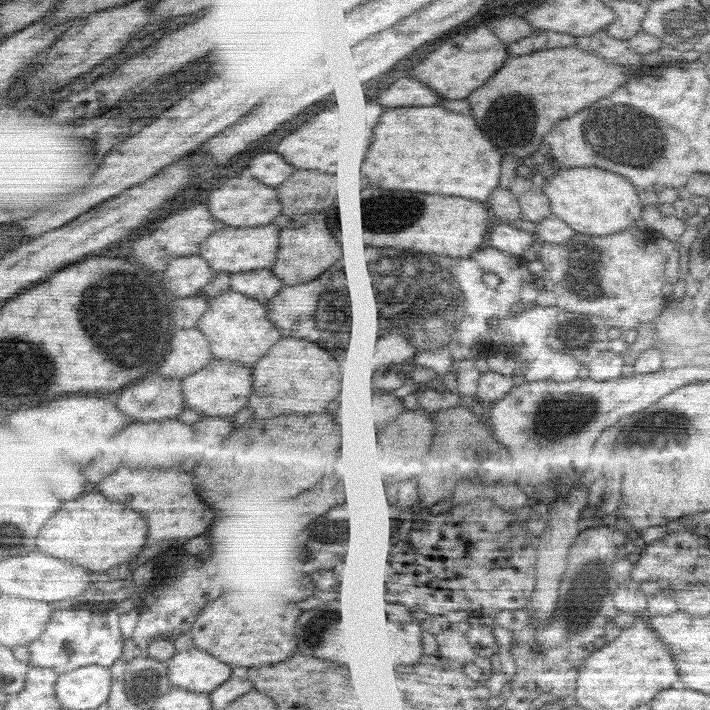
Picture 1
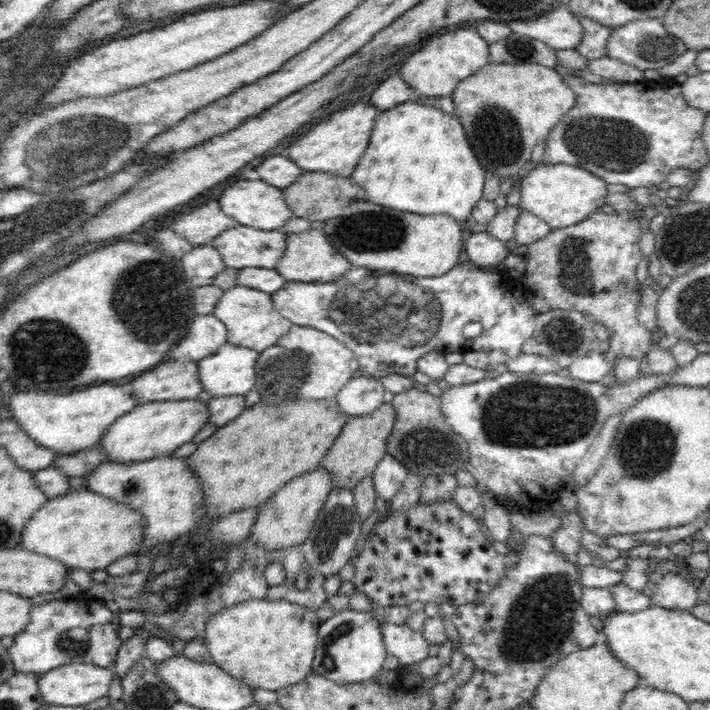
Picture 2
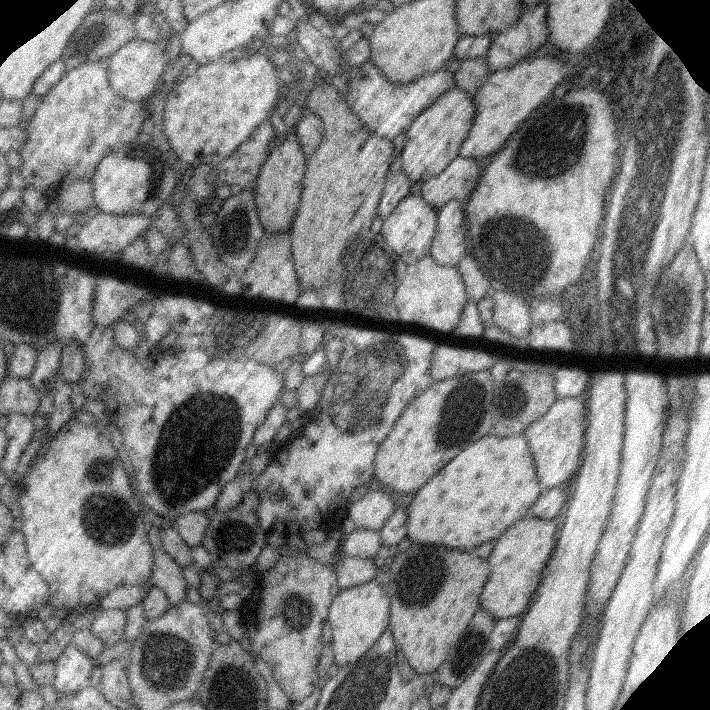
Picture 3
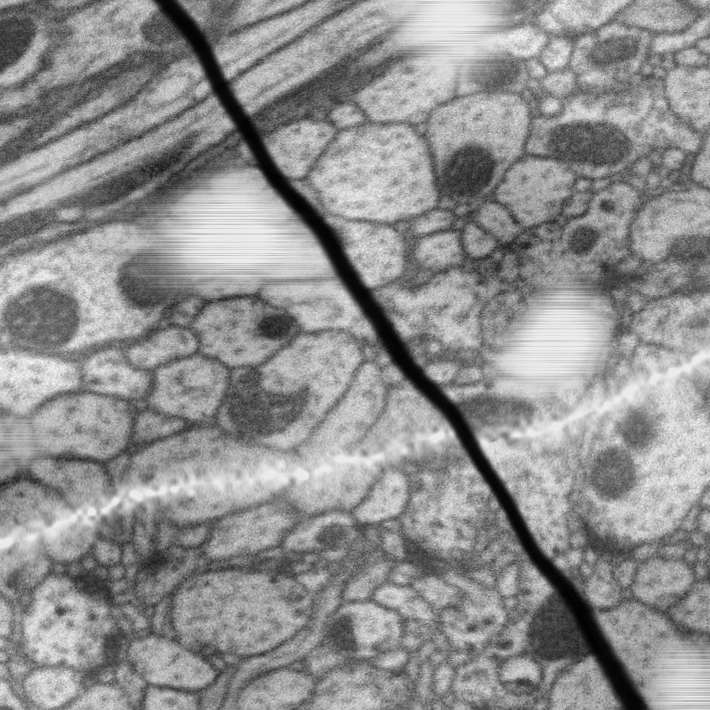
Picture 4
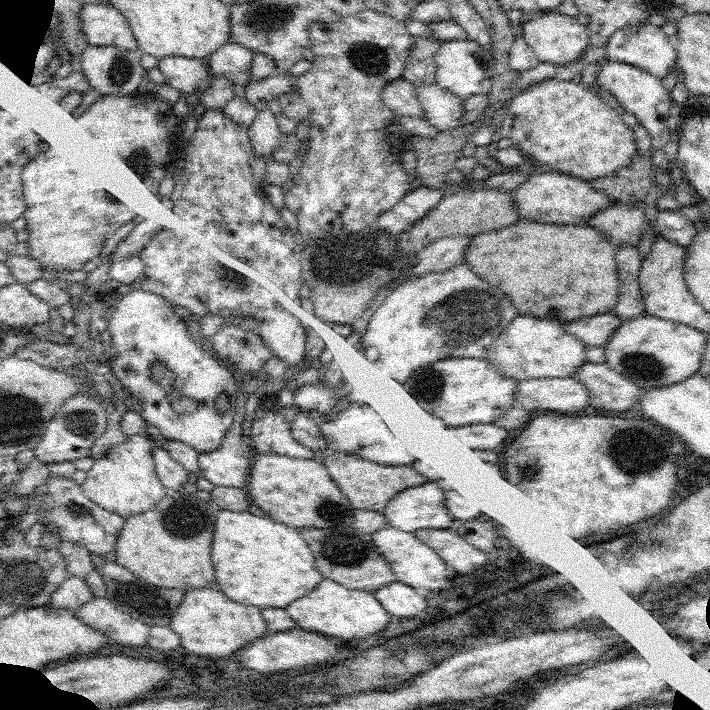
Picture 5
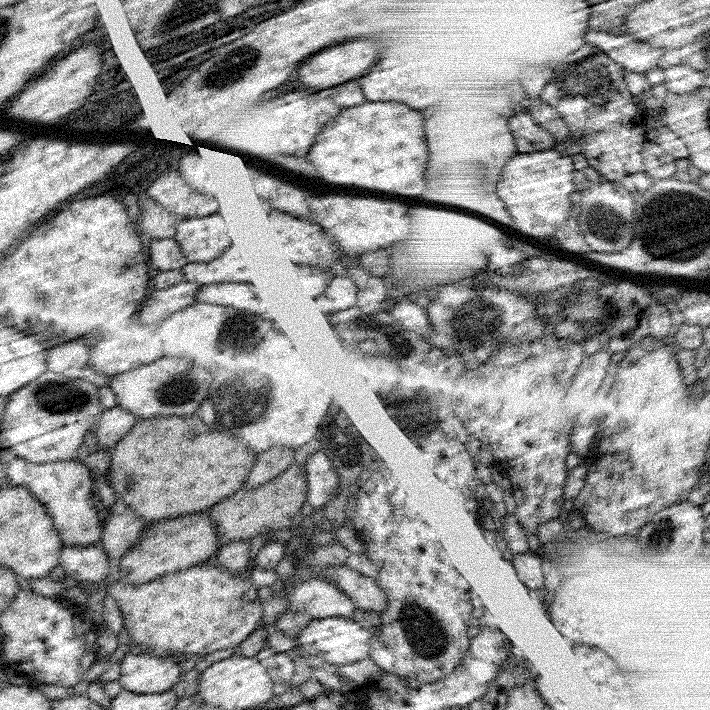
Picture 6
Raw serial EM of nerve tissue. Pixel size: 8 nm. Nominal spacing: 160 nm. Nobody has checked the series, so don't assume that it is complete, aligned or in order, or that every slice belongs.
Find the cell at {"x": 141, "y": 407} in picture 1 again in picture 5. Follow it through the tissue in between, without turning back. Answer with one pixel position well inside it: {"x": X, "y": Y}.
{"x": 612, "y": 391}

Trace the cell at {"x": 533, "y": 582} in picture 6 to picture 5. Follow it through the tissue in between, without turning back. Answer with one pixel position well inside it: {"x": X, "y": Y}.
{"x": 234, "y": 60}

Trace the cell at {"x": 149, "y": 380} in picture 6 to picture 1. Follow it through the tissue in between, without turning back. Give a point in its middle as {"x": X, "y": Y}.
{"x": 221, "y": 390}

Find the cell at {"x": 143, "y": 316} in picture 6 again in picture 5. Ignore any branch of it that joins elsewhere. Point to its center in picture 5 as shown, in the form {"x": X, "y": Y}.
{"x": 488, "y": 436}

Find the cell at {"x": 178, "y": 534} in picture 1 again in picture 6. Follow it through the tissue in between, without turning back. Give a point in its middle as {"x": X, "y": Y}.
{"x": 67, "y": 491}

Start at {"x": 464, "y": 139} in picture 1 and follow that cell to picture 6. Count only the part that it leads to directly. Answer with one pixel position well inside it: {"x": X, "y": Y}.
{"x": 375, "y": 152}

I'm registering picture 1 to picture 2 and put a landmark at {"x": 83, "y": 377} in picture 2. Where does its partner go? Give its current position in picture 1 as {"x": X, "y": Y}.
{"x": 55, "y": 382}

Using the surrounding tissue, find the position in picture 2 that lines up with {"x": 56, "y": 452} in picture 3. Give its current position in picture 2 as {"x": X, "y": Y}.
{"x": 628, "y": 525}

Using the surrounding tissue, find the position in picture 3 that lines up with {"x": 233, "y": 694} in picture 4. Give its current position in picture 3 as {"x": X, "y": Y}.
{"x": 173, "y": 43}

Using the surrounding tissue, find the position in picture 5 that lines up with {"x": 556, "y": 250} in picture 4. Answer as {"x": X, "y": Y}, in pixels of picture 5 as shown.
{"x": 112, "y": 411}

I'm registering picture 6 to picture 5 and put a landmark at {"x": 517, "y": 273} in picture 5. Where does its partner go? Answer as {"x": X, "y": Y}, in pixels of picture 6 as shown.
{"x": 221, "y": 449}

